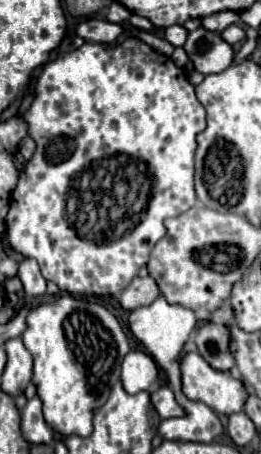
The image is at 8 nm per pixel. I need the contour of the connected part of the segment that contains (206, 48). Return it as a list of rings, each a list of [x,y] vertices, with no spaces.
[[[204,27],[190,31],[184,49],[196,71],[202,75],[222,73],[234,61],[232,45],[228,45],[218,31],[208,31]]]

